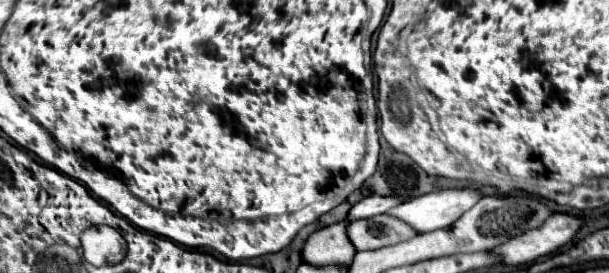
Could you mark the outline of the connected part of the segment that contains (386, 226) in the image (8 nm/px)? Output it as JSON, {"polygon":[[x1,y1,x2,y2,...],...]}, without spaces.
{"polygon":[[392,215,358,219,358,221,352,221,348,227,348,237,352,237,356,251,396,245,414,235,416,235,416,229,412,229,408,223,404,223]]}

